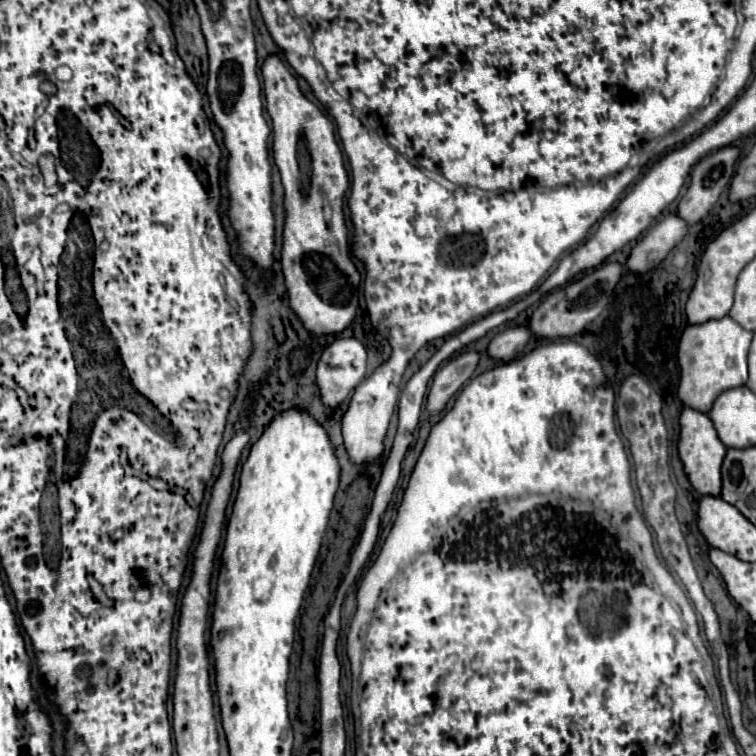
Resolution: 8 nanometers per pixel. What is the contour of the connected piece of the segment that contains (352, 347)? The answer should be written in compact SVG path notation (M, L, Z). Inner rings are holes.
M337 337L317 364L317 386L323 402L335 408L365 378L367 351L354 337Z

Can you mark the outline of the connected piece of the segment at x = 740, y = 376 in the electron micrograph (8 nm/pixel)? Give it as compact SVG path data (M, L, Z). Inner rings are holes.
M729 316L719 320L709 320L697 326L687 326L677 350L681 366L681 382L677 394L681 402L693 410L707 414L709 408L713 406L713 400L721 392L743 386L747 382L747 352L751 338L753 334L743 330Z

